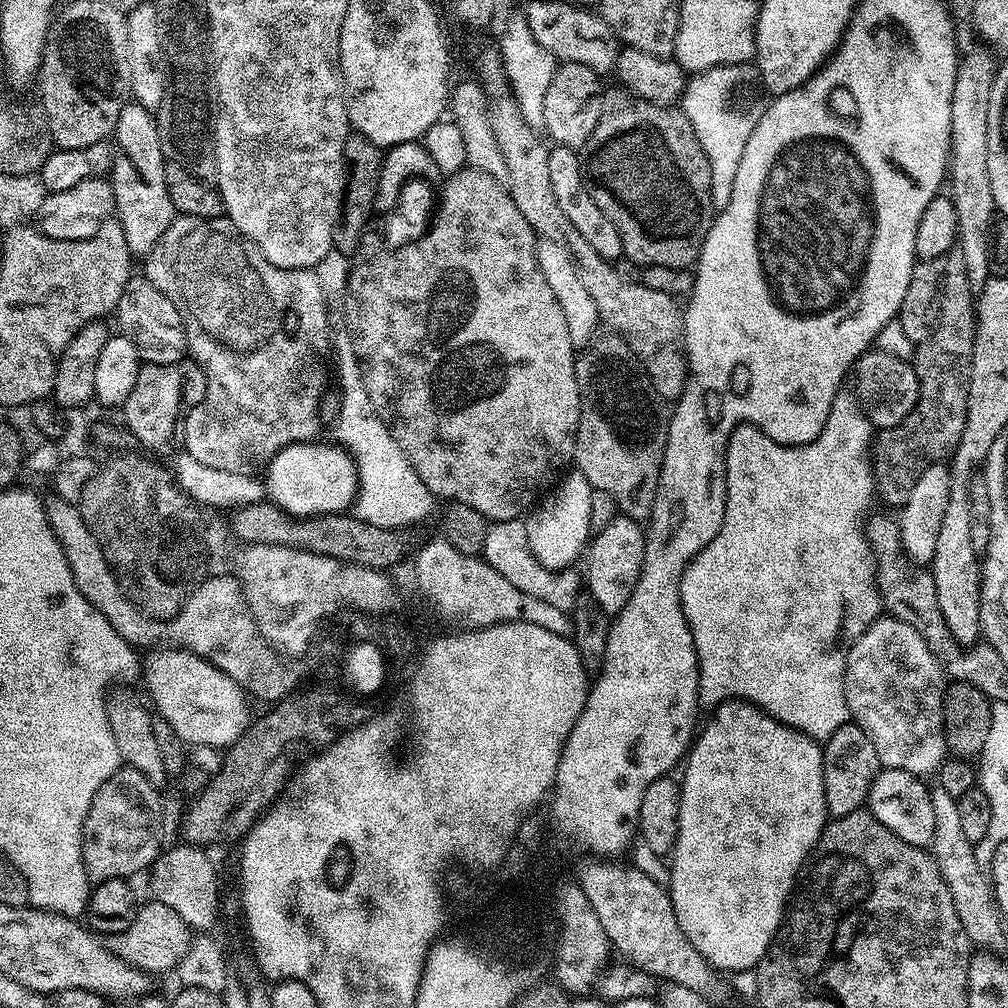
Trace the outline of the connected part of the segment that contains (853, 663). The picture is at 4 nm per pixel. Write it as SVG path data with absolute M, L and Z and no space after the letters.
M887 614L862 633L848 651L844 689L848 703L849 717L874 742L874 750L878 754L884 768L906 770L910 774L924 778L927 772L935 773L949 755L948 743L944 737L944 689L946 677L940 664L930 654L926 642L922 642L922 634L914 630L914 626L906 626L906 622L895 620Z

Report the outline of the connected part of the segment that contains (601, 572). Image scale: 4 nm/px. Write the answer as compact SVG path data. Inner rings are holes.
M620 514L614 522L610 522L610 526L606 526L606 530L595 533L587 545L586 592L610 618L615 618L622 606L630 602L630 594L634 594L634 586L642 570L645 535L645 529L637 521Z

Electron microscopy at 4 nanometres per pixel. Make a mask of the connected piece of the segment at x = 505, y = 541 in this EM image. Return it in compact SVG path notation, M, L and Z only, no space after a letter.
M519 517L489 523L486 538L483 539L482 556L514 586L542 598L550 606L571 611L574 602L581 595L584 586L581 571L579 574L575 567L557 570L543 568L529 549L527 523Z

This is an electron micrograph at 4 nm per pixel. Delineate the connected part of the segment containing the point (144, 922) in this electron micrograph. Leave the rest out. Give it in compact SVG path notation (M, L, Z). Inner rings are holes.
M152 898L149 899L149 904L141 903L137 907L134 922L130 922L126 930L122 930L117 936L107 937L106 943L115 956L143 972L171 973L176 963L186 954L190 943L190 929L186 922L182 922L182 918L178 918L178 914L174 914L174 910L170 910L170 906L162 906L162 902Z

